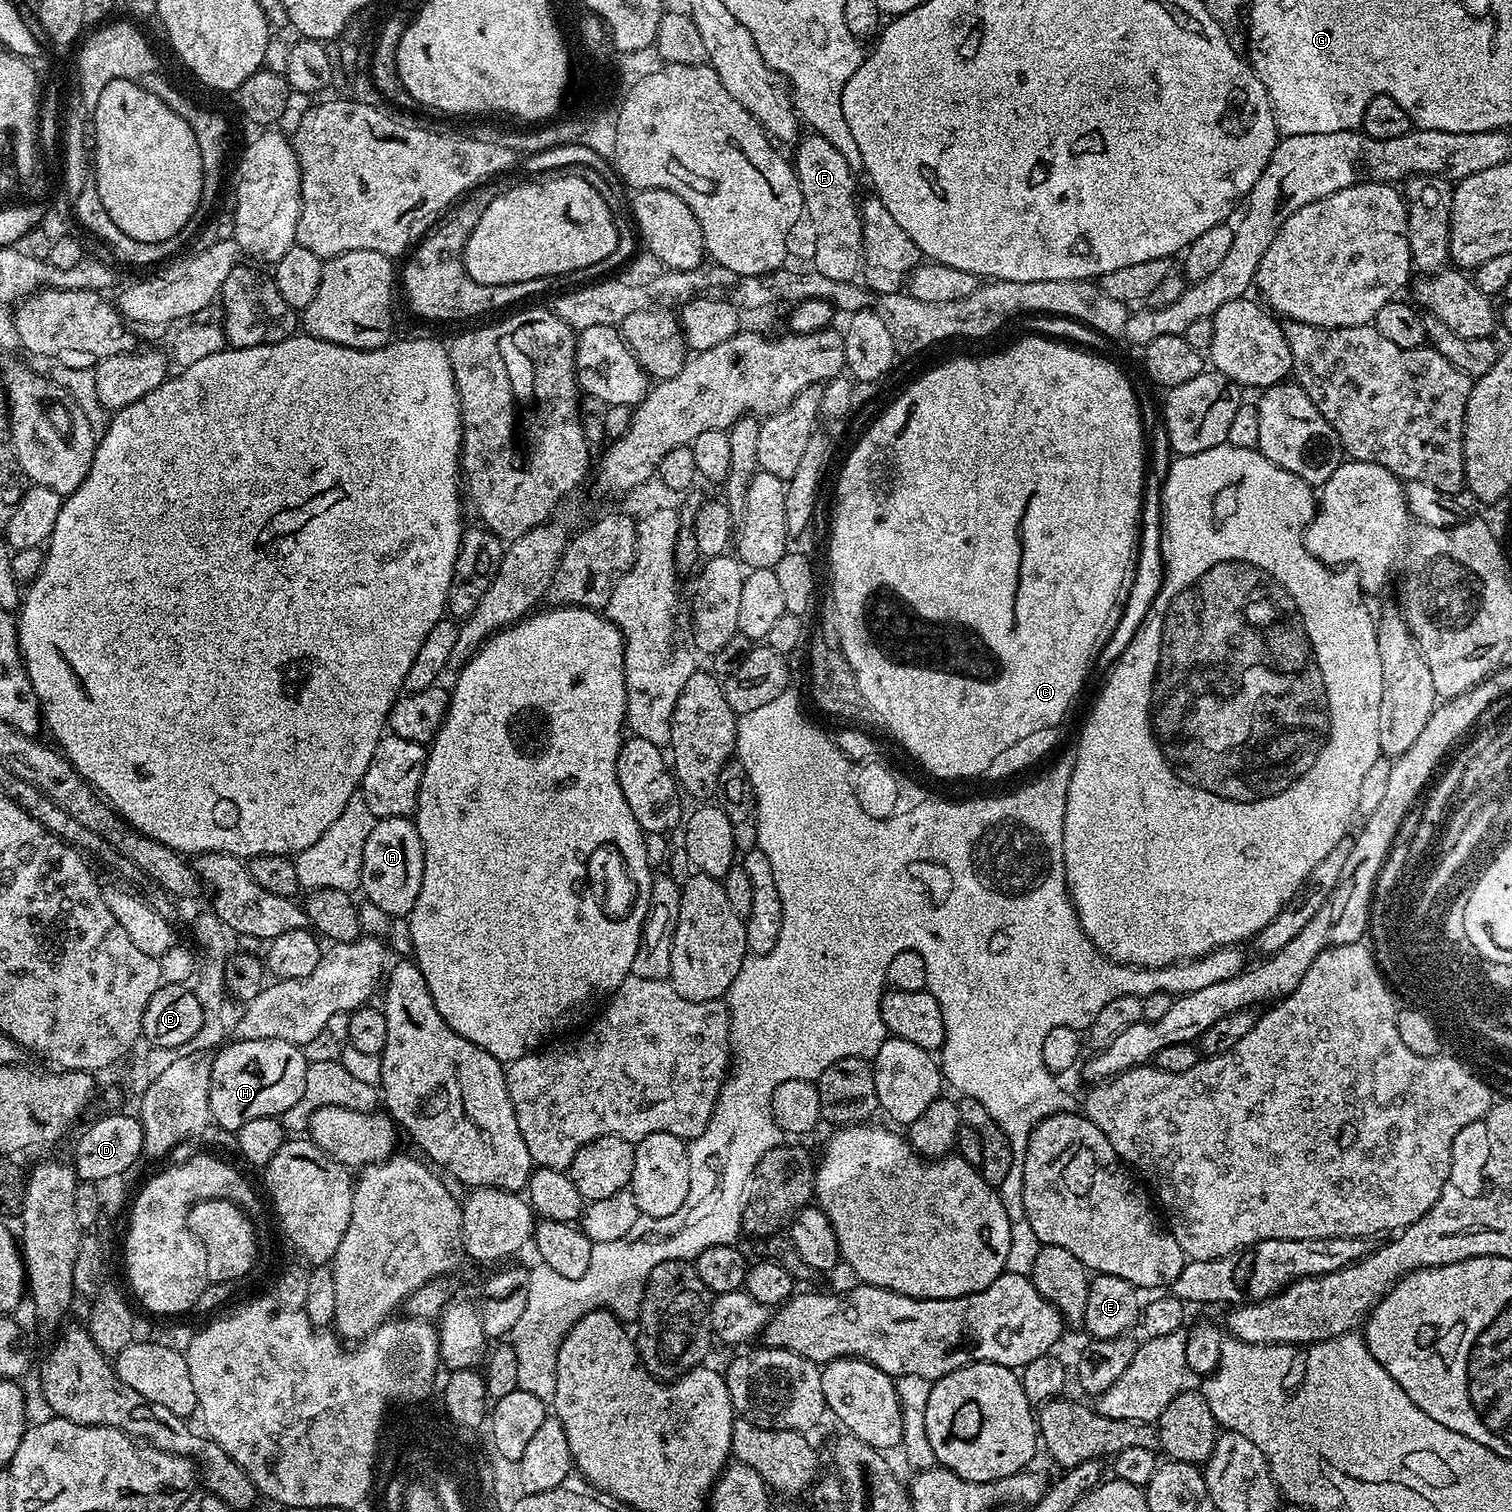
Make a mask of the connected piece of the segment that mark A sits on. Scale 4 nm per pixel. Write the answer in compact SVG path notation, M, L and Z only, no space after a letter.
M405 816L377 819L362 854L361 891L382 912L407 917L421 892L424 877L424 847L415 821Z

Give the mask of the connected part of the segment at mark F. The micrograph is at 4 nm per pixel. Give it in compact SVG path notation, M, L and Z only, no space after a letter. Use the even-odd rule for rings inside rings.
M815 134L801 135L794 151L794 167L802 190L806 220L812 223L812 232L816 235L816 253L812 256L815 271L826 274L826 278L852 280L855 272L857 275L861 271L864 255L860 206L856 180L852 177L854 169L826 138Z

